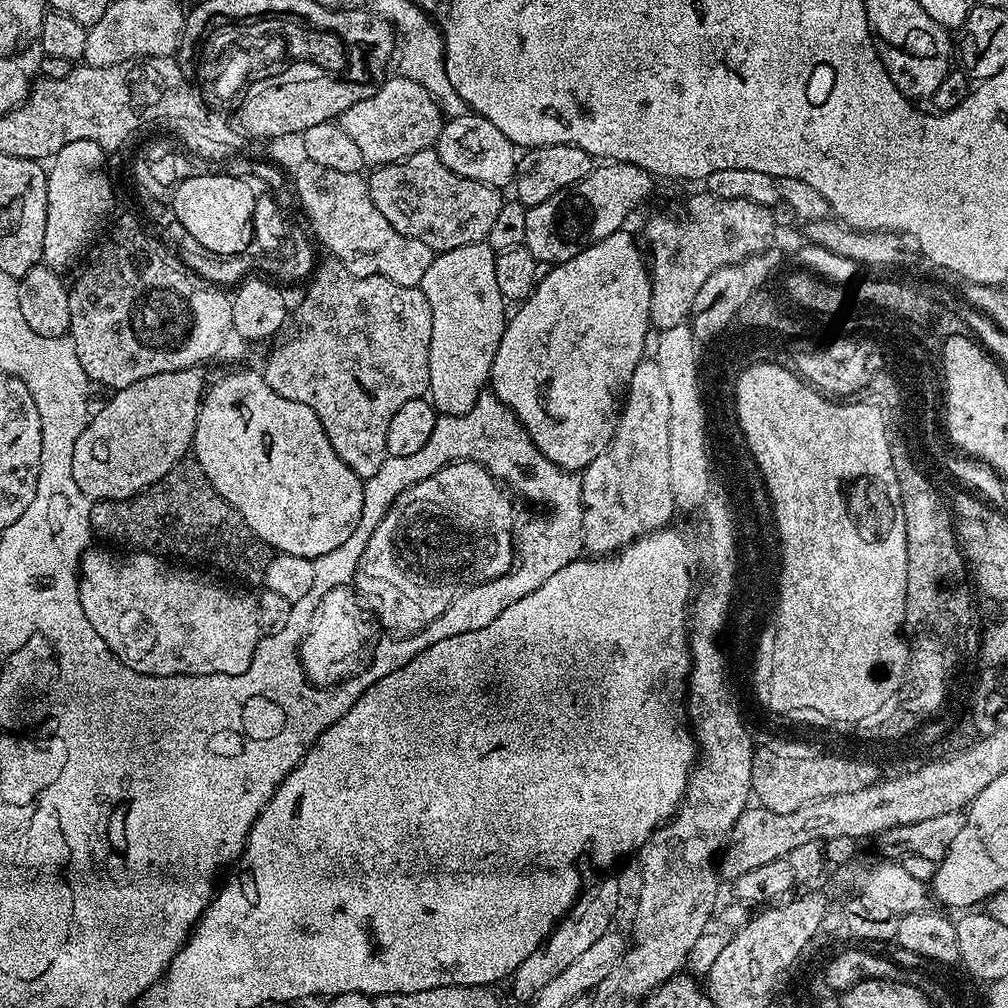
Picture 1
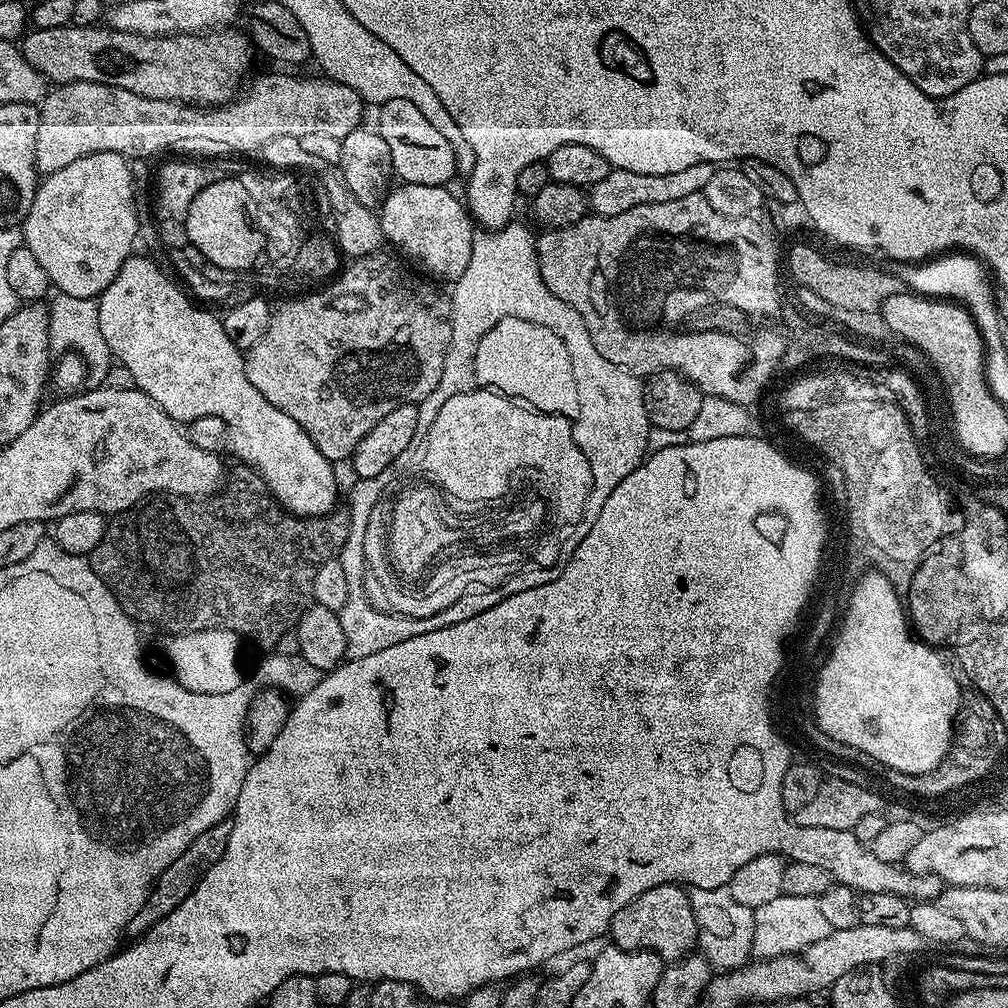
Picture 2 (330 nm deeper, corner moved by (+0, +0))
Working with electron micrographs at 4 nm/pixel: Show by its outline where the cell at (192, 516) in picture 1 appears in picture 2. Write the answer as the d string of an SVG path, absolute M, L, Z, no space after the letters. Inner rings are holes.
M236 466L236 469L231 469L230 475L227 477L226 483L208 499L189 498L186 496L173 496L171 494L156 494L151 498L145 499L143 502L136 505L134 508L128 508L126 511L113 515L111 519L107 521L104 533L102 534L102 542L98 542L98 546L94 546L94 550L90 554L90 567L92 575L99 578L102 584L105 584L110 589L109 597L113 601L115 612L120 612L120 617L123 620L128 620L130 626L130 634L134 634L136 638L136 661L140 668L144 668L145 674L148 676L158 676L160 680L172 680L179 689L190 689L195 692L210 692L215 691L218 693L225 693L226 690L234 690L234 686L238 686L242 679L242 673L240 673L240 640L232 632L237 632L240 636L245 636L248 640L253 640L256 644L261 644L262 647L268 648L271 646L279 645L279 638L287 632L293 631L297 622L302 618L304 611L314 603L312 599L312 591L314 590L314 574L318 574L318 566L322 566L322 562L333 559L339 553L340 548L346 542L346 534L350 530L350 522L348 521L348 513L344 510L333 510L328 513L327 516L294 516L291 512L280 505L277 500L272 496L272 491L266 486L266 482L260 477L260 473L251 466Z

